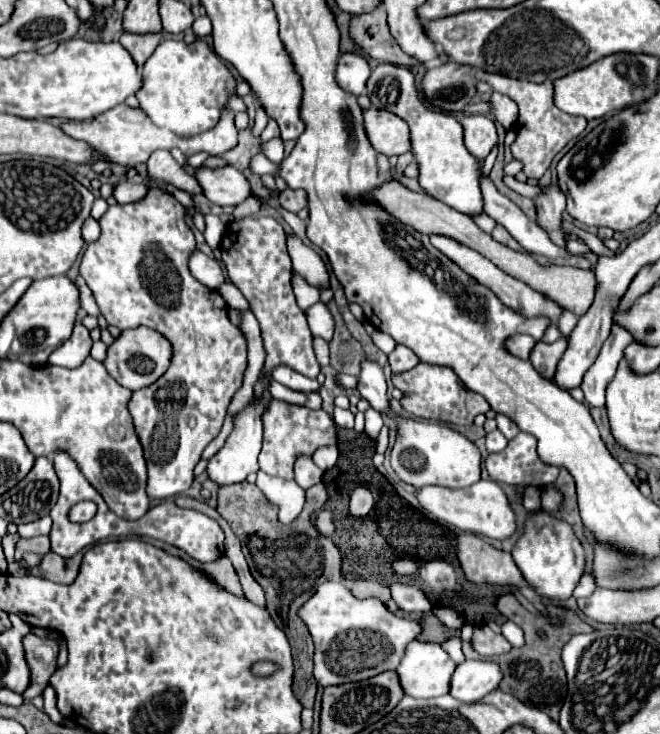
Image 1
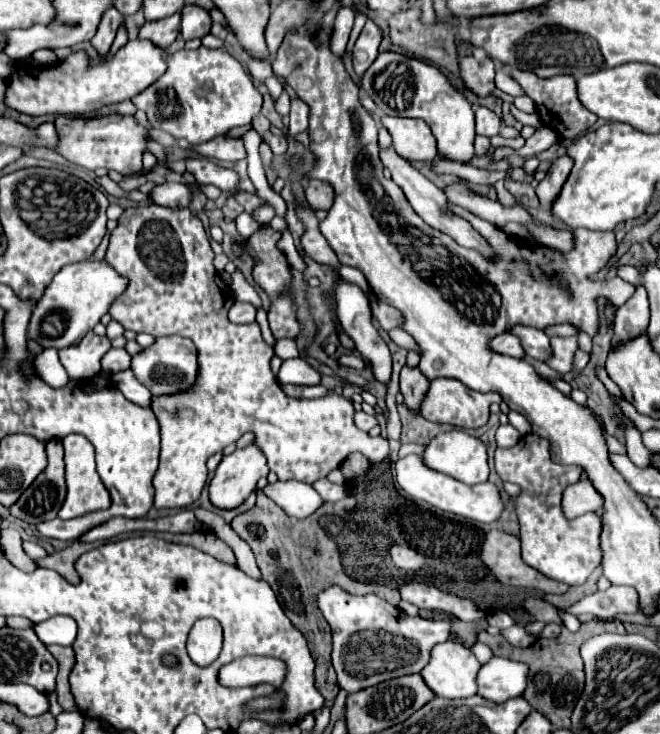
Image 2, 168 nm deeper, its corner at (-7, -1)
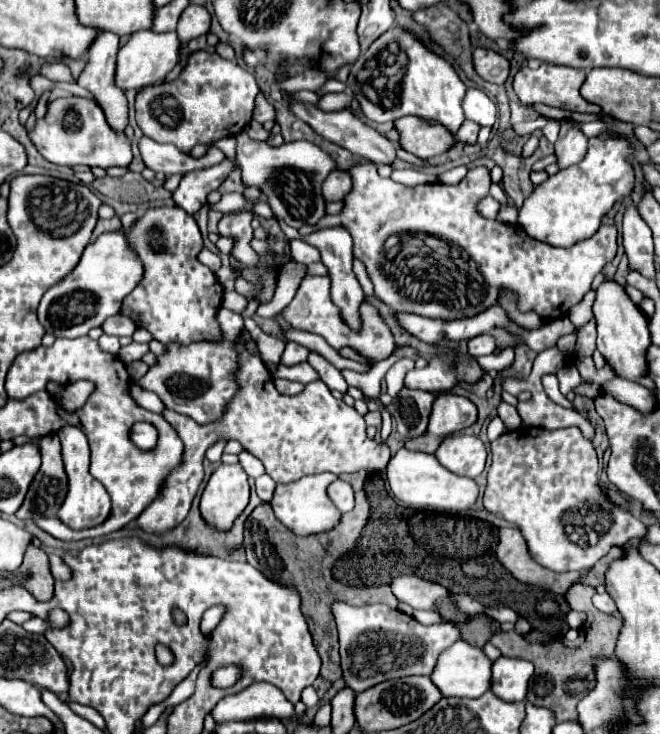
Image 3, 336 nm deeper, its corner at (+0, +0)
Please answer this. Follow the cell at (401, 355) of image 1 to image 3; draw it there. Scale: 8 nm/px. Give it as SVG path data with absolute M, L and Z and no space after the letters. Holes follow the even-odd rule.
M401 388L395 402L391 402L389 412L397 424L397 432L405 438L421 436L427 430L427 420L433 404L433 394L425 390Z

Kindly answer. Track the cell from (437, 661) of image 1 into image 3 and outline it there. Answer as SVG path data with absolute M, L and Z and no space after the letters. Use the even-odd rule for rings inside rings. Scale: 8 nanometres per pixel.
M457 640L441 652L429 678L443 696L479 698L491 686L491 660L481 648Z

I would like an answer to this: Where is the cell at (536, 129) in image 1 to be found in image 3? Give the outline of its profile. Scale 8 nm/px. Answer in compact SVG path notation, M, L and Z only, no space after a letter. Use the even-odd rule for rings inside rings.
M541 62L537 68L521 68L515 74L513 80L513 88L519 96L521 102L539 102L539 104L547 104L547 106L555 106L555 108L565 108L569 112L587 112L587 114L599 114L601 108L583 100L579 94L581 84L585 82L585 72L577 70L577 68L569 68L569 66L559 66L559 64L547 64Z

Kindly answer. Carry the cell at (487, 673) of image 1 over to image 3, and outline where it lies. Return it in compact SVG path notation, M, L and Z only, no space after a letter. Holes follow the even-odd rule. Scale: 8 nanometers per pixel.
M497 658L491 668L491 692L505 700L517 702L527 694L527 684L533 674L533 664L521 658Z

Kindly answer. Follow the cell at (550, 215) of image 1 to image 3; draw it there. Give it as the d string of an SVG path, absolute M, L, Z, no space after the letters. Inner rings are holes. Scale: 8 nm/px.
M563 120L559 140L555 142L555 156L557 156L559 170L565 170L581 162L585 152L587 152L587 136L583 136L577 126Z

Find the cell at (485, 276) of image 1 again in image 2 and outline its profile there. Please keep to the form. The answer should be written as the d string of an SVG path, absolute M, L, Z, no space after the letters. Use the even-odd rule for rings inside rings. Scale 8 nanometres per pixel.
M390 145L388 149L382 149L382 147L380 147L380 159L382 159L384 167L390 169L392 181L394 181L396 185L400 185L400 189L404 189L404 193L406 193L410 205L416 209L416 213L420 213L420 217L424 217L424 221L428 221L428 225L440 229L442 233L448 233L450 237L456 239L456 243L460 243L460 245L464 245L464 247L468 247L468 249L480 249L480 253L488 253L486 241L472 229L472 225L468 225L468 221L464 221L462 217L456 217L454 213L448 213L448 209L444 209L444 205L446 205L446 201L448 201L446 195L444 195L444 191L438 189L432 181L428 181L428 179L426 179L418 169L414 169L404 157L400 157L400 155L394 151L392 145Z

